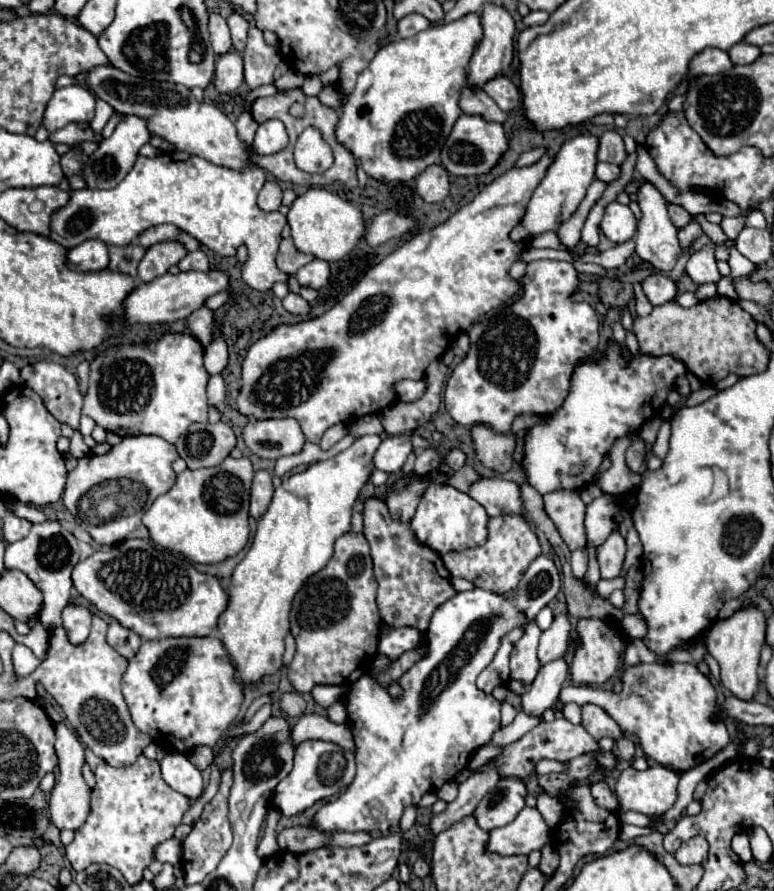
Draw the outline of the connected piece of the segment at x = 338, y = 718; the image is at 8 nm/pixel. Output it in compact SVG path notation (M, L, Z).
M341 701L333 703L331 707L327 707L327 715L335 723L345 723L347 721L347 711L345 711L345 705Z

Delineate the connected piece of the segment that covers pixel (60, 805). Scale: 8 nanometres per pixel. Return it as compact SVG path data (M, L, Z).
M63 723L55 725L55 733L57 733L57 741L55 741L55 751L59 757L59 777L57 783L51 791L51 799L49 799L49 813L51 813L51 821L57 829L79 829L87 815L89 815L89 793L91 789L87 787L87 783L83 781L81 775L81 767L85 761L83 755L83 745L79 743L77 735Z

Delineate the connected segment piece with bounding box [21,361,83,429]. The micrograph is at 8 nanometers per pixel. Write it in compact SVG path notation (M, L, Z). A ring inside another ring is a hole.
M39 361L21 369L21 381L31 387L45 403L49 413L61 421L79 427L83 397L77 387L77 377L59 363Z

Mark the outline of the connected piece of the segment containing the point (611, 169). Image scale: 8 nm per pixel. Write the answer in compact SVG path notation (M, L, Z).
M599 163L597 165L597 173L595 173L597 179L605 181L605 183L611 183L619 177L619 165L613 165L613 163Z

